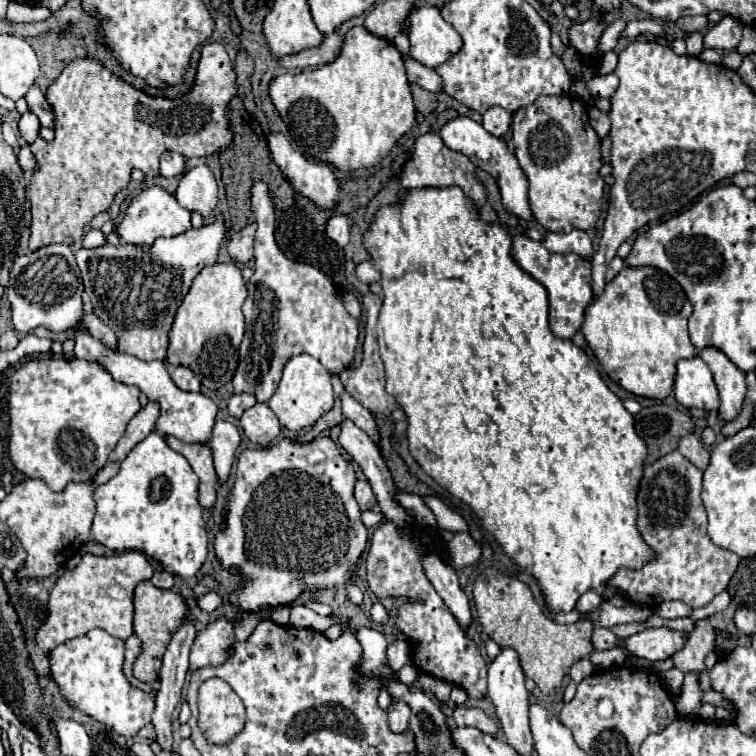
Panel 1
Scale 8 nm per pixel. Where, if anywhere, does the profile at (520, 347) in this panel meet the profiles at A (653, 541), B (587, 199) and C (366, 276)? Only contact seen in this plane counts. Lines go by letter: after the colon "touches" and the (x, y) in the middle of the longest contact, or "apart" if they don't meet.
A: touches (640, 532)
B: apart
C: touches (377, 269)

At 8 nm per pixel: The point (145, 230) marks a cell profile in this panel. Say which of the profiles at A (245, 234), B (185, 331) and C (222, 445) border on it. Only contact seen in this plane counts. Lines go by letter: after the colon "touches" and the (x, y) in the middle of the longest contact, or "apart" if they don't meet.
A: apart
B: apart
C: apart

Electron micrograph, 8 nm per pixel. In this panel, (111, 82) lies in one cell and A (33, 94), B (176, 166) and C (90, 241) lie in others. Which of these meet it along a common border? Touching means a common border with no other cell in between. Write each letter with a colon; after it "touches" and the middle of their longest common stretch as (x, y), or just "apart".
A: touches (51, 108)
B: touches (166, 151)
C: touches (82, 235)

